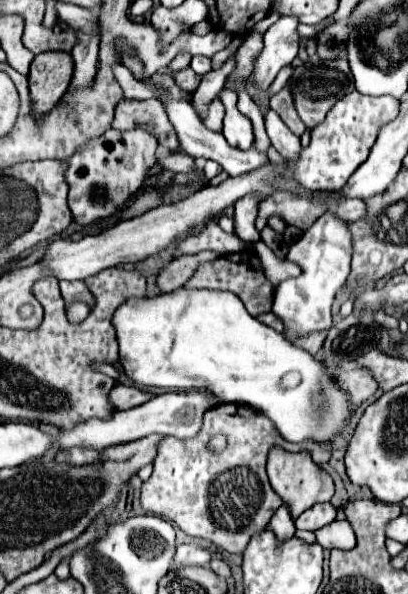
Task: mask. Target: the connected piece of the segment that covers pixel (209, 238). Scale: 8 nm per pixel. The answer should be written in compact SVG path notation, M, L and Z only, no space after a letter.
M215 220L207 222L205 228L197 234L189 234L189 238L181 240L177 244L177 254L199 254L203 250L211 250L217 254L231 254L241 252L243 242L237 236L225 234L219 226L215 226Z

